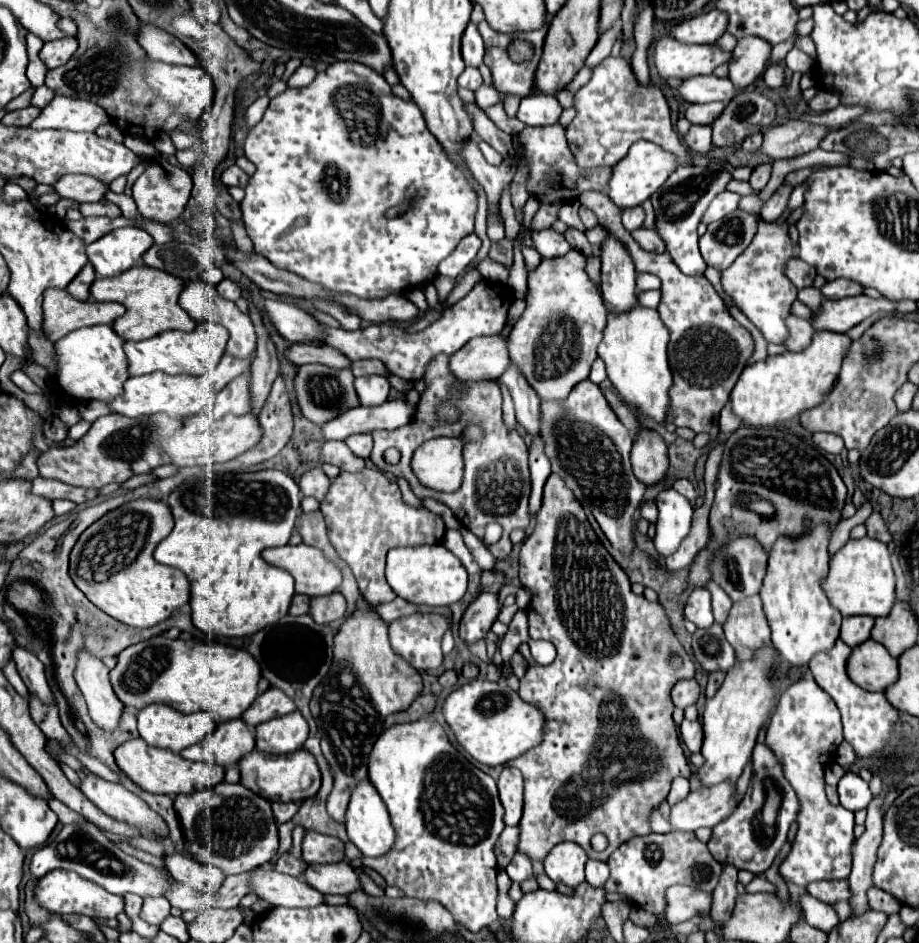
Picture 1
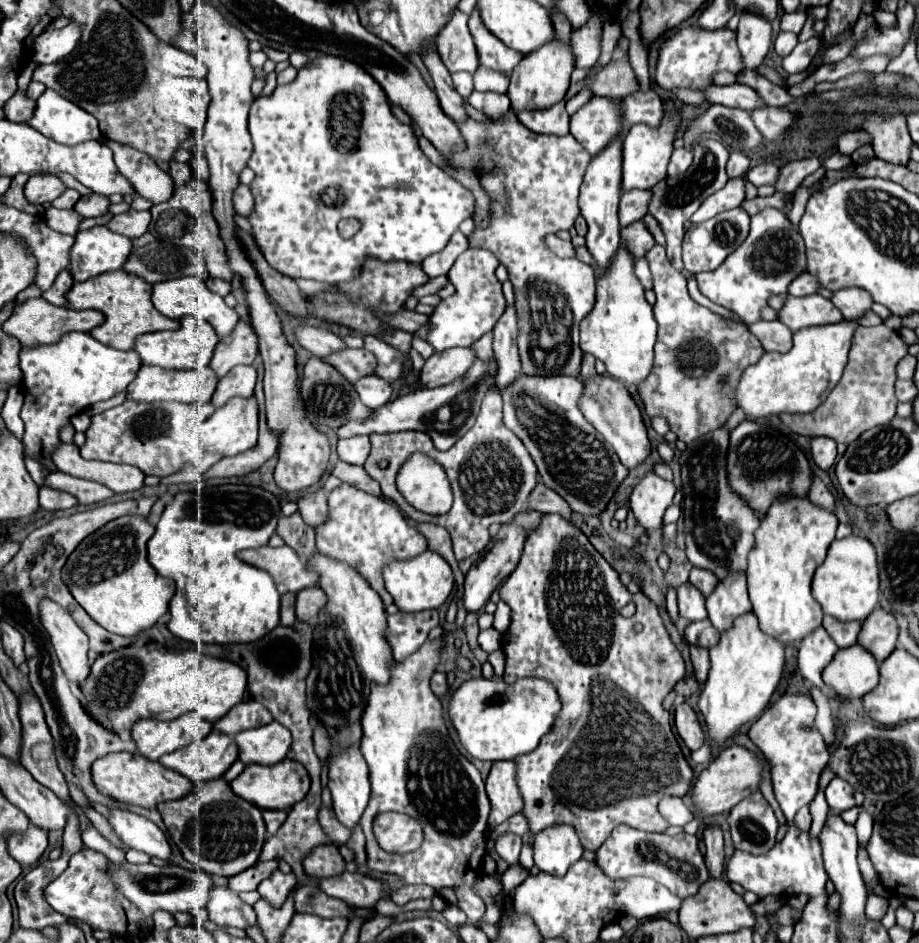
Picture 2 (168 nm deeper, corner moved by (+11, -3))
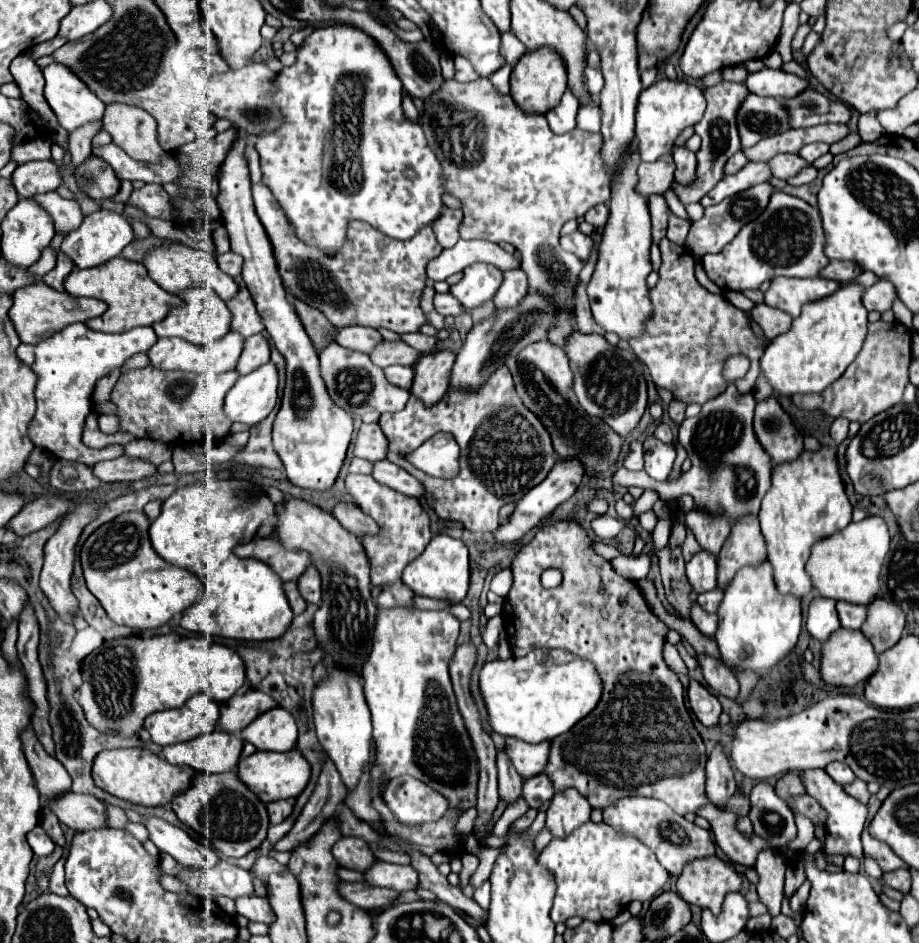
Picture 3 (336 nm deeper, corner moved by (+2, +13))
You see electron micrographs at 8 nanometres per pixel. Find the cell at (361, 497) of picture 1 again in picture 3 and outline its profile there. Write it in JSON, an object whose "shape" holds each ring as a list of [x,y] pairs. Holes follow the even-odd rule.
{"shape":[[[348,474],[346,476],[346,490],[354,504],[368,516],[376,520],[380,526],[378,534],[366,534],[362,536],[362,546],[368,554],[370,566],[372,566],[372,584],[384,586],[400,580],[402,570],[408,562],[412,562],[430,542],[430,516],[420,504],[418,498],[404,496],[400,492],[394,492],[388,486],[378,484],[372,476],[366,474]]]}

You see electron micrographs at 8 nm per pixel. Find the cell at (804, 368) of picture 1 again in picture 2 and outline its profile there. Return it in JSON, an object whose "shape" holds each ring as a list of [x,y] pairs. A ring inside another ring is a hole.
{"shape":[[[841,320],[841,324],[823,324],[821,328],[803,328],[793,334],[791,352],[765,352],[761,360],[749,366],[737,386],[739,408],[747,412],[751,420],[777,416],[781,412],[805,414],[813,412],[825,400],[829,392],[842,377],[847,352],[851,346],[853,332],[857,330],[857,320]]]}

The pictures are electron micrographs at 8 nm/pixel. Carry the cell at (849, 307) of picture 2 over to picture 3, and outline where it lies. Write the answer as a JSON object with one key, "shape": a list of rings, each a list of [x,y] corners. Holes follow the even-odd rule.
{"shape":[[[878,280],[874,286],[864,290],[862,302],[866,306],[866,310],[878,310],[878,312],[886,312],[892,308],[892,302],[896,298],[894,286],[888,280]]]}

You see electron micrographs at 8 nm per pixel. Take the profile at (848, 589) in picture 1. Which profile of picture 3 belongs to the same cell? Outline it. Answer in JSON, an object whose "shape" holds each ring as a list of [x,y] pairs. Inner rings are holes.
{"shape":[[[868,516],[860,522],[850,522],[842,532],[820,540],[810,554],[806,570],[814,580],[814,588],[820,596],[832,600],[844,600],[852,604],[870,604],[880,590],[880,570],[890,546],[890,534],[886,522],[880,516]]]}

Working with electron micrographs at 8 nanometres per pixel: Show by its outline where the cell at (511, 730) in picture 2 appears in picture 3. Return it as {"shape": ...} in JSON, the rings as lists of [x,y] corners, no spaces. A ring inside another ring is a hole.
{"shape":[[[532,650],[524,658],[486,662],[480,670],[480,694],[492,732],[524,742],[542,742],[564,734],[582,720],[598,704],[602,686],[590,662],[570,652]]]}

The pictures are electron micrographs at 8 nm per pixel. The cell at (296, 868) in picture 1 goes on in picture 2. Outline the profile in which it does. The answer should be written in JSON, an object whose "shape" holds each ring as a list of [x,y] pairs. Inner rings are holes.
{"shape":[[[275,870],[273,876],[265,878],[265,880],[259,884],[257,892],[259,892],[261,898],[265,898],[271,906],[279,908],[279,906],[285,902],[285,898],[289,896],[289,892],[295,888],[295,884],[297,884],[297,878],[295,878],[293,872],[291,872],[291,874],[283,874],[281,870]]]}

